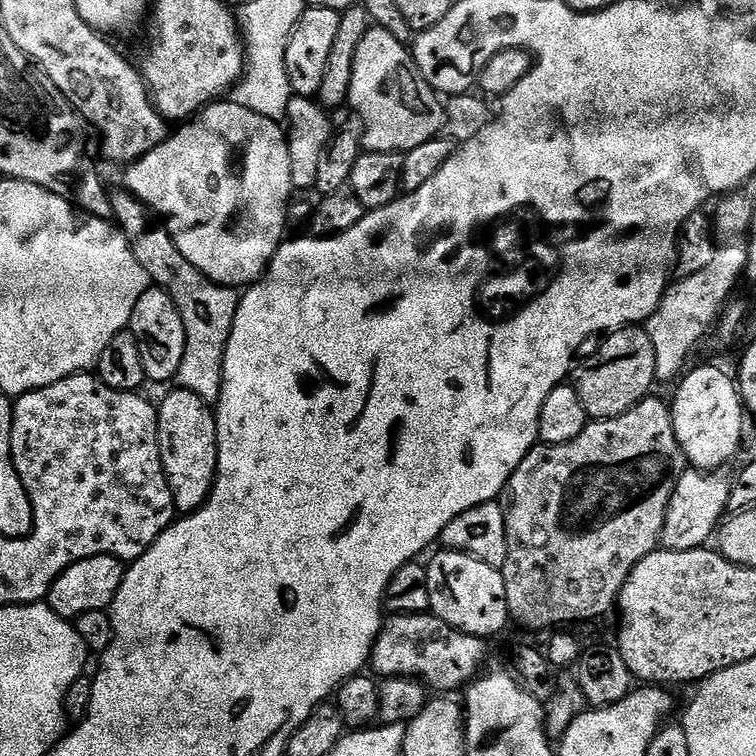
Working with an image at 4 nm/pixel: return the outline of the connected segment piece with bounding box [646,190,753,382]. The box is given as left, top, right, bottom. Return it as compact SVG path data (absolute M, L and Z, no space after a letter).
M737 190L725 195L717 203L721 204L716 208L716 216L714 212L714 258L703 270L698 270L698 274L681 276L675 282L669 283L655 314L646 321L648 337L650 342L654 342L657 381L675 381L689 367L688 359L715 329L724 305L729 303L731 296L728 295L731 294L732 287L744 276L744 267L748 264L748 237L753 231L752 204L744 194Z

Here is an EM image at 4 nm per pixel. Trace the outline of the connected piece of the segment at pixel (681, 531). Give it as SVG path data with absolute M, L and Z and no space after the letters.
M689 467L678 478L670 504L666 506L666 518L662 522L660 544L670 550L694 550L705 547L715 537L728 512L733 477L723 476L720 470L701 470Z

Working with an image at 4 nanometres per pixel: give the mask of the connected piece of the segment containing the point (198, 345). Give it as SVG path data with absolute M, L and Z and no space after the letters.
M127 190L113 191L112 214L121 232L128 238L134 258L146 270L149 281L160 288L174 302L178 314L182 318L182 326L186 326L186 354L182 354L182 366L178 366L175 383L181 388L198 394L209 406L215 405L222 390L222 374L224 373L224 355L230 338L230 330L234 326L234 314L238 314L241 293L227 284L215 284L206 278L174 246L172 236L163 223L154 215L151 208L142 203Z

